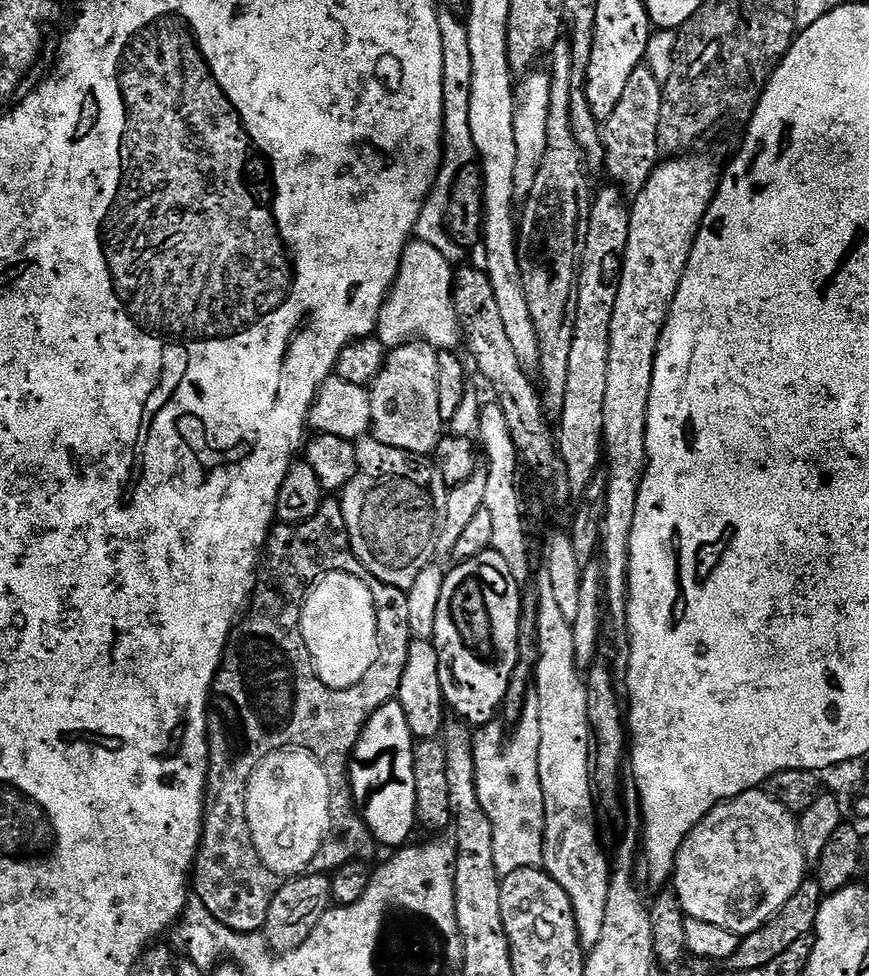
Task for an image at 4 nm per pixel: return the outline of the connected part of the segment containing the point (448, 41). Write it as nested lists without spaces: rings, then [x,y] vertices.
[[[444,10],[440,12],[440,17],[438,18],[438,30],[442,30],[442,102],[444,103],[444,143],[442,145],[442,159],[440,162],[440,173],[436,175],[436,181],[434,182],[434,186],[430,190],[430,194],[426,198],[426,202],[422,206],[422,214],[418,214],[418,222],[416,223],[416,231],[414,233],[415,239],[421,240],[422,242],[426,242],[430,246],[434,246],[434,250],[439,250],[440,253],[448,260],[453,262],[460,262],[459,260],[463,258],[465,249],[461,247],[461,245],[457,244],[455,240],[453,240],[450,233],[448,233],[448,207],[450,206],[450,190],[454,186],[454,182],[456,181],[456,176],[458,173],[464,169],[464,165],[469,163],[476,155],[476,147],[474,146],[474,134],[470,134],[470,78],[474,78],[474,62],[470,62],[470,38],[468,37],[468,25],[465,23],[463,19],[460,20],[455,11],[452,10]]]

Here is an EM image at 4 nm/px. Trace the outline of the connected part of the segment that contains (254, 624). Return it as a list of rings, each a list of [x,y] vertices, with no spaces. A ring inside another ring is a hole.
[[[328,498],[325,499],[324,505],[320,507],[318,510],[318,514],[314,514],[314,518],[310,518],[306,522],[302,522],[301,524],[281,524],[277,523],[275,527],[273,527],[272,531],[268,534],[268,543],[264,545],[264,555],[262,557],[262,563],[258,569],[258,575],[256,578],[256,586],[252,589],[252,599],[250,601],[250,607],[247,609],[246,615],[237,623],[236,627],[232,630],[232,635],[228,637],[228,645],[226,646],[226,650],[224,651],[224,657],[222,658],[222,662],[220,663],[220,669],[216,672],[216,681],[212,683],[212,699],[210,701],[210,707],[208,709],[208,790],[204,794],[204,829],[202,830],[202,834],[200,835],[200,849],[198,850],[198,854],[196,855],[196,863],[194,865],[194,895],[198,898],[202,898],[202,902],[206,906],[206,910],[210,910],[210,914],[214,914],[214,918],[218,918],[218,922],[222,922],[226,926],[230,926],[230,930],[234,930],[235,932],[259,932],[263,929],[264,923],[266,922],[266,918],[268,917],[268,911],[270,910],[270,902],[274,902],[274,894],[278,894],[278,890],[282,890],[282,886],[284,885],[280,882],[280,872],[276,870],[274,872],[274,868],[266,862],[266,860],[258,860],[256,858],[256,834],[254,834],[254,828],[252,828],[252,822],[250,822],[250,810],[248,810],[248,796],[250,796],[250,784],[252,784],[252,780],[254,780],[254,776],[258,774],[258,770],[266,764],[266,760],[270,760],[272,758],[272,752],[274,752],[274,746],[278,744],[278,748],[280,746],[288,746],[288,744],[304,744],[302,746],[302,750],[316,750],[316,754],[322,758],[322,762],[326,762],[328,764],[328,772],[322,772],[322,774],[328,774],[328,784],[326,786],[330,786],[330,800],[332,800],[332,810],[330,810],[330,816],[332,816],[332,824],[334,824],[334,828],[336,828],[336,838],[334,838],[334,842],[330,842],[322,852],[320,852],[319,858],[314,858],[314,866],[311,868],[306,862],[306,871],[316,874],[331,874],[336,871],[336,869],[341,868],[343,864],[346,862],[350,862],[351,860],[362,860],[365,862],[371,861],[371,856],[375,854],[376,848],[378,849],[378,841],[375,836],[373,836],[372,832],[365,826],[364,817],[361,816],[359,808],[356,806],[356,801],[352,799],[352,782],[350,779],[350,759],[352,757],[352,752],[356,749],[356,743],[358,742],[358,738],[362,734],[362,730],[366,726],[366,722],[370,722],[370,718],[374,715],[383,704],[391,704],[393,701],[397,699],[397,696],[400,693],[400,687],[402,686],[402,674],[406,671],[406,658],[410,655],[410,642],[413,639],[412,631],[410,630],[410,602],[408,601],[408,594],[405,589],[395,588],[394,586],[390,586],[386,582],[382,582],[378,578],[374,578],[374,574],[370,574],[369,572],[364,571],[364,567],[362,566],[362,562],[358,562],[358,558],[354,553],[352,553],[352,547],[350,546],[350,542],[348,541],[348,531],[346,530],[346,518],[342,514],[342,510],[340,509],[339,499],[336,498]],[[332,571],[342,571],[349,572],[352,575],[356,575],[358,577],[363,577],[363,580],[366,586],[369,587],[370,594],[373,595],[373,610],[376,612],[376,628],[378,630],[378,646],[380,649],[378,650],[378,658],[377,662],[374,666],[371,666],[370,670],[366,671],[366,674],[363,675],[362,680],[358,681],[356,685],[351,685],[349,689],[338,689],[334,690],[332,688],[326,687],[323,684],[322,678],[319,674],[316,673],[315,664],[312,661],[311,654],[307,652],[306,642],[303,641],[302,630],[300,629],[300,612],[303,610],[304,599],[306,595],[309,593],[308,585],[308,576],[316,576],[319,577],[323,575],[324,572],[332,572]]]

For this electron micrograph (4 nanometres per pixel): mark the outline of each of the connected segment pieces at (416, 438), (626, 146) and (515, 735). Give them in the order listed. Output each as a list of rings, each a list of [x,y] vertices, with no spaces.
[[[419,338],[391,349],[384,365],[370,385],[372,403],[371,435],[386,446],[412,452],[415,456],[435,453],[446,422],[438,410],[437,349]]]
[[[647,63],[640,64],[634,70],[634,74],[630,74],[630,78],[626,81],[622,98],[619,99],[618,107],[614,109],[614,114],[610,114],[610,118],[603,121],[602,135],[604,138],[606,172],[609,172],[617,180],[613,181],[618,185],[620,191],[624,193],[625,197],[635,198],[641,192],[646,186],[650,174],[661,159],[662,153],[658,146],[658,118],[662,118],[663,93],[664,89],[658,82],[658,78],[654,78],[654,70],[650,70]]]
[[[529,695],[520,711],[519,720],[515,721],[512,733],[504,737],[499,723],[485,724],[475,733],[472,749],[474,750],[474,774],[476,775],[476,793],[480,809],[490,818],[494,826],[494,866],[500,877],[514,874],[514,870],[538,868],[544,862],[544,795],[538,778],[538,749],[542,743],[542,725],[538,715],[539,698]]]

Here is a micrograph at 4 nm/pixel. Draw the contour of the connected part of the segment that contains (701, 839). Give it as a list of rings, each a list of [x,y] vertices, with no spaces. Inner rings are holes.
[[[753,790],[744,792],[741,796],[735,796],[732,800],[725,800],[714,810],[710,810],[710,814],[706,814],[706,818],[702,818],[702,822],[698,822],[698,826],[694,826],[694,830],[690,830],[690,834],[682,842],[676,855],[674,891],[687,919],[701,920],[702,922],[710,922],[714,926],[722,926],[722,930],[730,930],[743,938],[761,928],[772,916],[776,916],[782,910],[782,906],[786,906],[786,902],[790,898],[794,898],[794,894],[804,885],[806,879],[804,867],[806,867],[806,861],[800,845],[800,825],[797,817],[788,812],[786,806],[782,806],[782,802],[778,802],[768,791]]]

